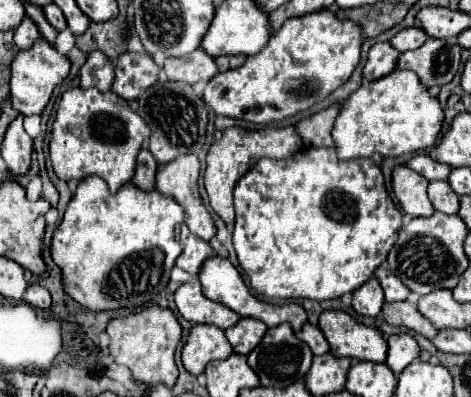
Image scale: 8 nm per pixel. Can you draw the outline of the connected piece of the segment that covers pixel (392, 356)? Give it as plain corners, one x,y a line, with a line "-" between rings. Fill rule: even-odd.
394,334
386,342
388,342
386,364
398,376
412,360
418,358
420,348
410,334

